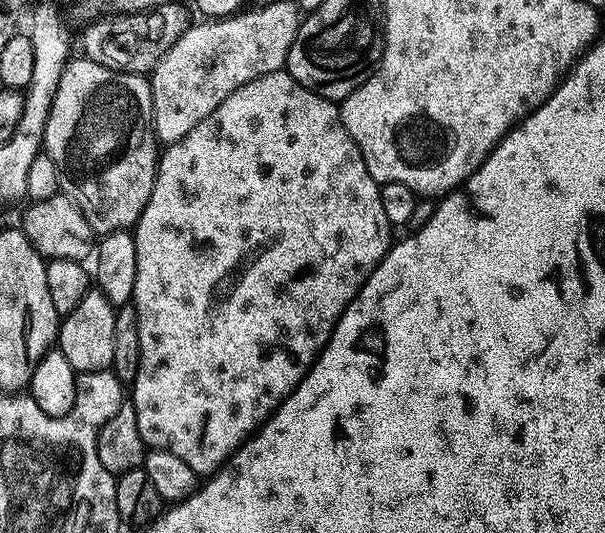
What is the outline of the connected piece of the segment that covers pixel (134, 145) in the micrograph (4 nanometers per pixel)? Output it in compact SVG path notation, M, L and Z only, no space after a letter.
M81 55L70 60L53 96L43 152L55 163L60 192L70 197L87 219L94 234L120 229L129 231L143 215L157 177L159 147L153 131L153 96L148 80L140 73L120 73Z

